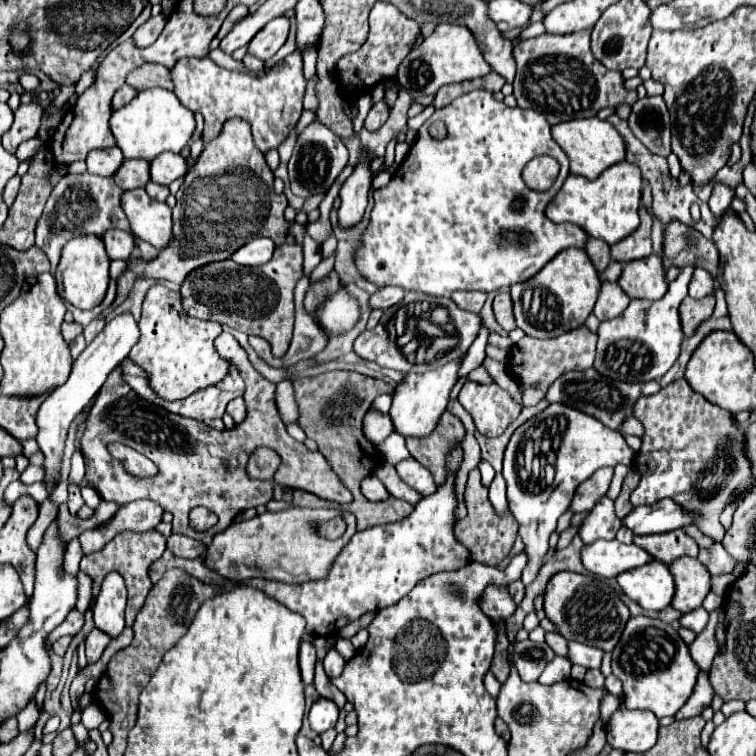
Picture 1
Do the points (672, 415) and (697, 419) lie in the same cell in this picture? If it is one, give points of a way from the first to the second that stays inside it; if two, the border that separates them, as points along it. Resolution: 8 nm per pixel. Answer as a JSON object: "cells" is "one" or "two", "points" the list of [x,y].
{"cells":"one","points":[[686,409]]}

